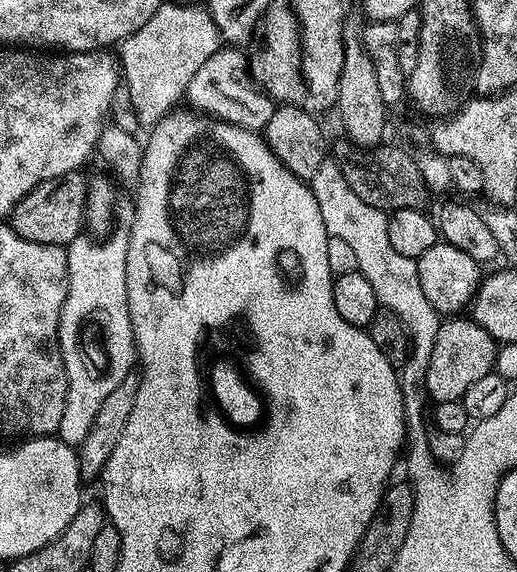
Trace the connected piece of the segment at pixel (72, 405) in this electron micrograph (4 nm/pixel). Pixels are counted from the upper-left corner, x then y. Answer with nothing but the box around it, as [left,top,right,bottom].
[57,232,137,446]

